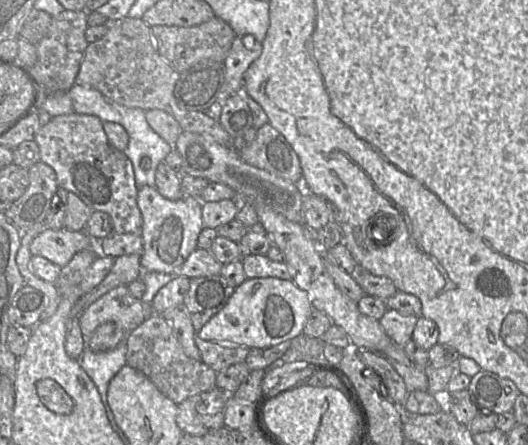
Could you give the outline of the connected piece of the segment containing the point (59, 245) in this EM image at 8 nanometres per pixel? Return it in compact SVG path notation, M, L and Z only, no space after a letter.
M66 228L46 229L29 243L32 256L41 256L59 266L65 267L73 256L84 249L93 249L100 254L96 241L84 231Z

